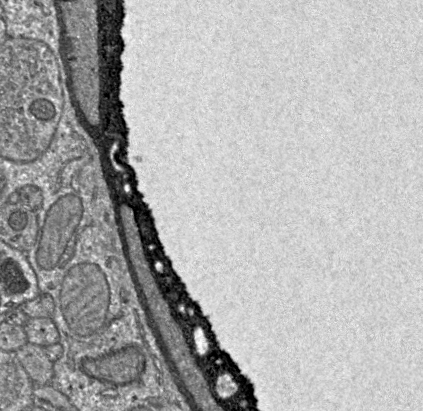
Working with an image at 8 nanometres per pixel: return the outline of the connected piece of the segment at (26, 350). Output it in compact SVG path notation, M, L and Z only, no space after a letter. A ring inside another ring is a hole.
M27 342L15 353L35 385L51 385L54 361L46 354L45 347Z

